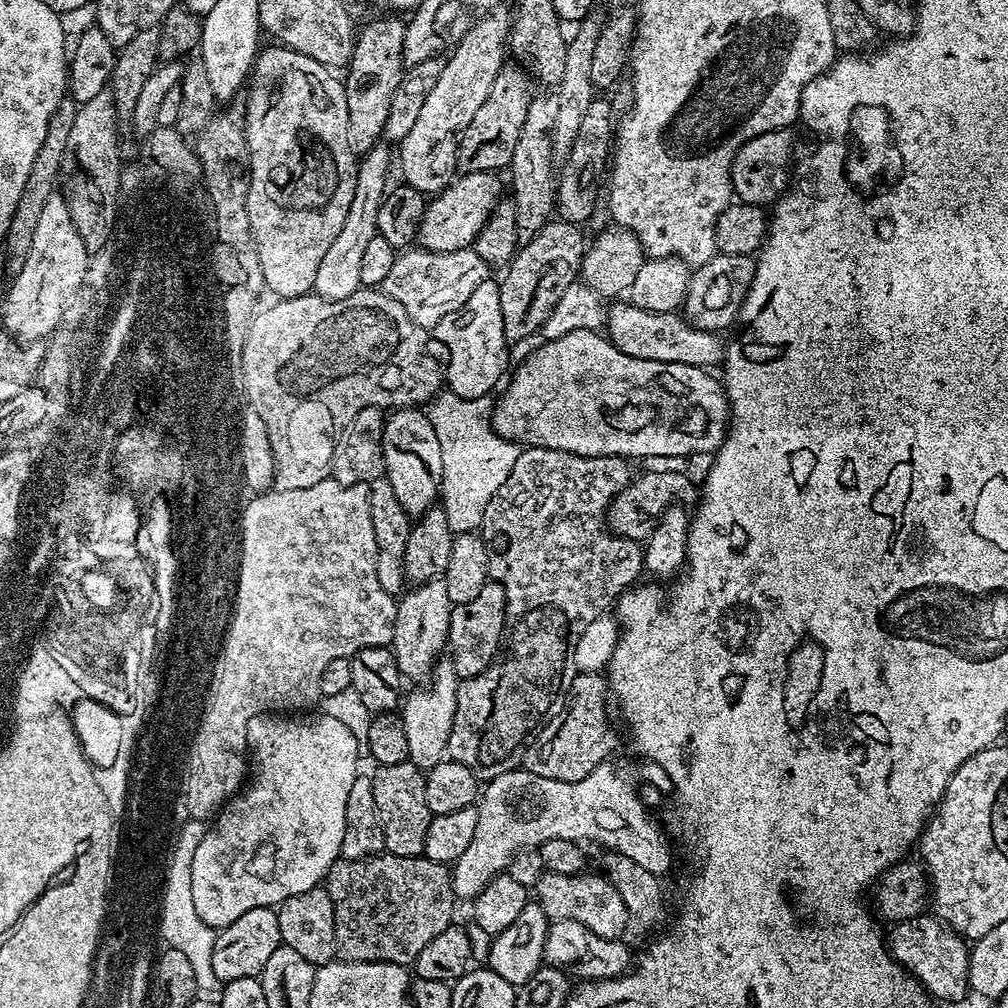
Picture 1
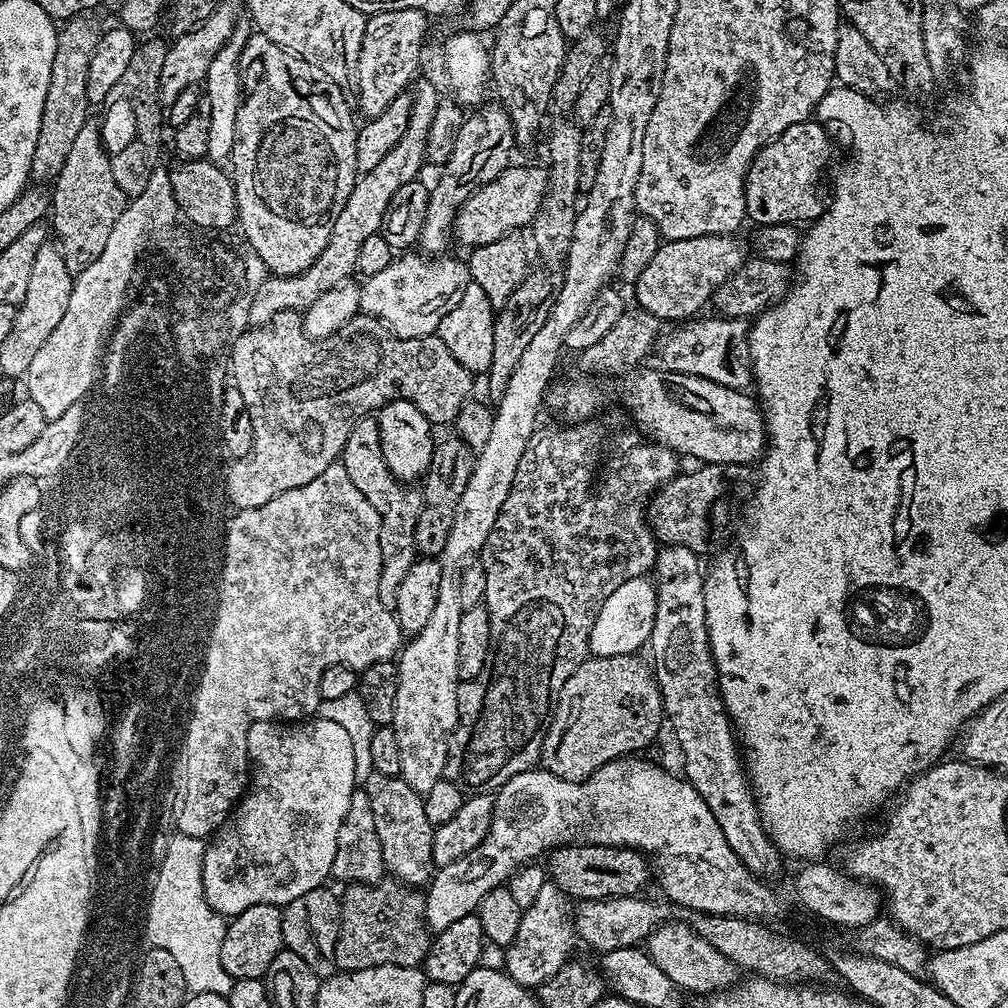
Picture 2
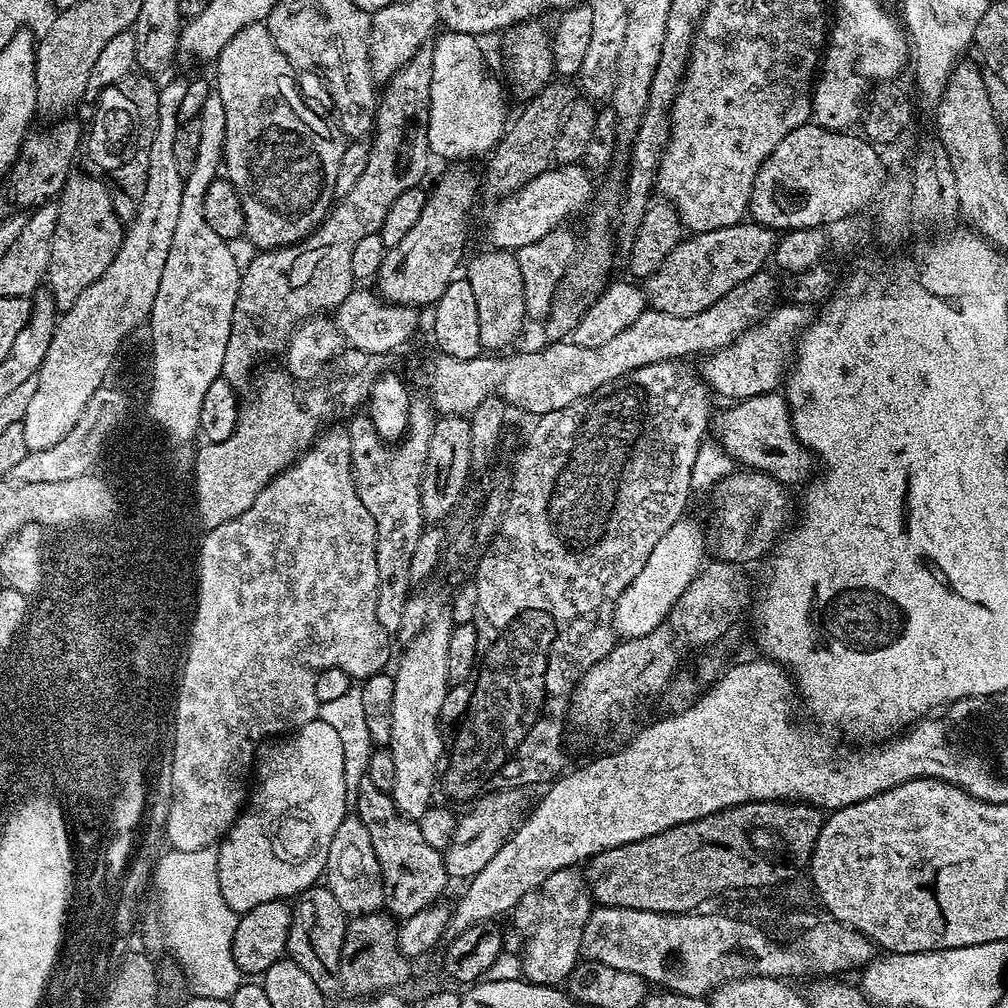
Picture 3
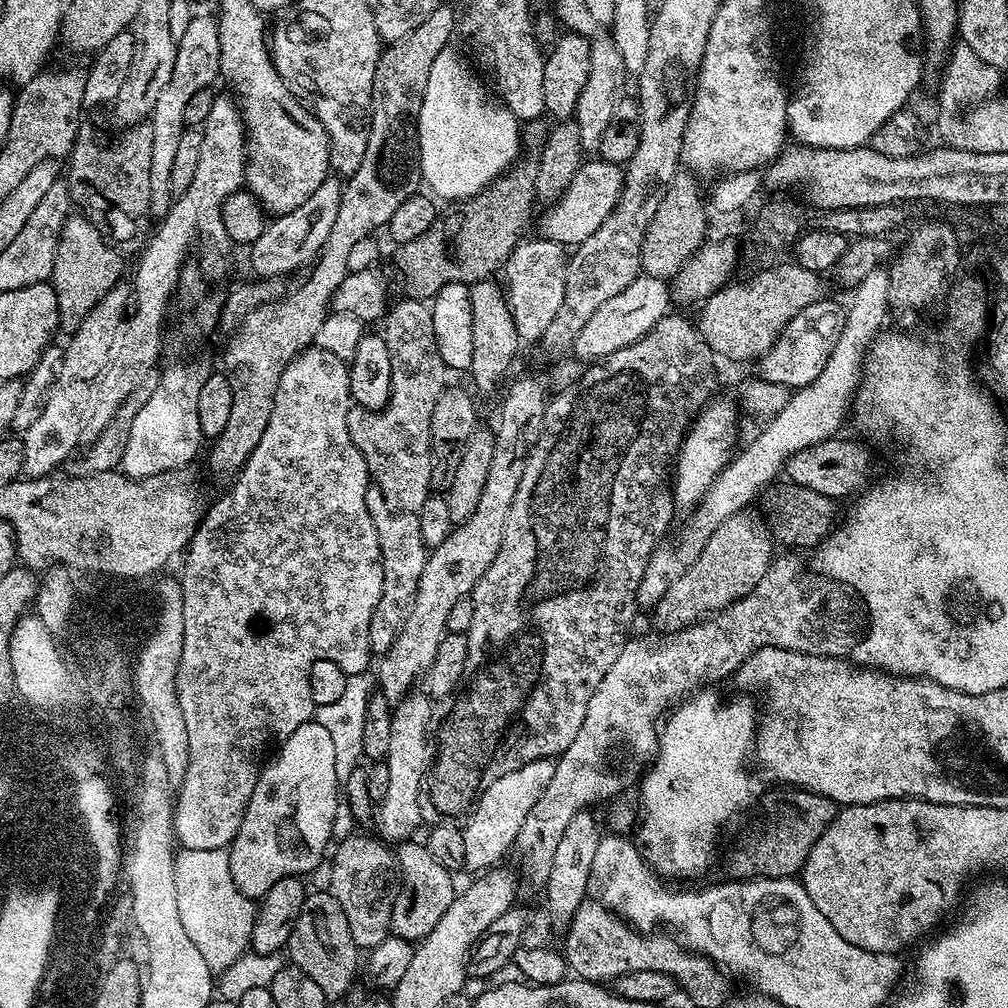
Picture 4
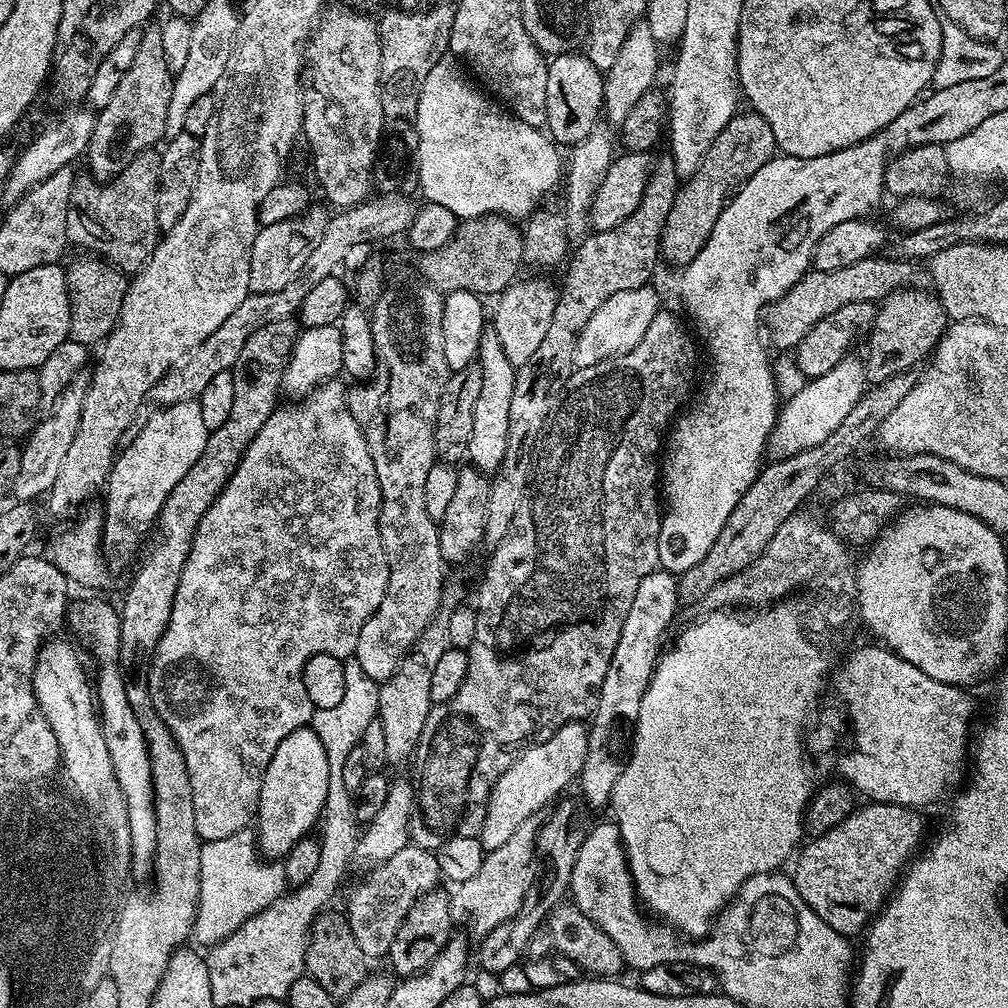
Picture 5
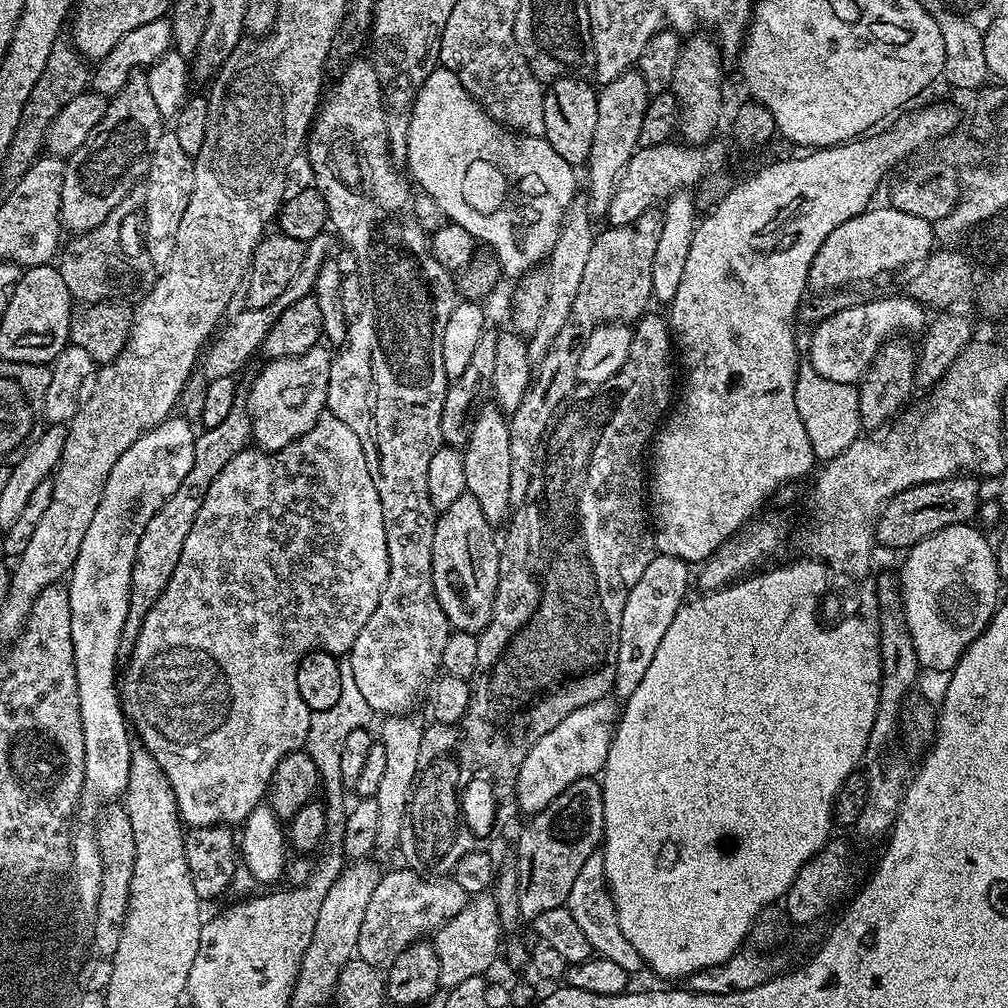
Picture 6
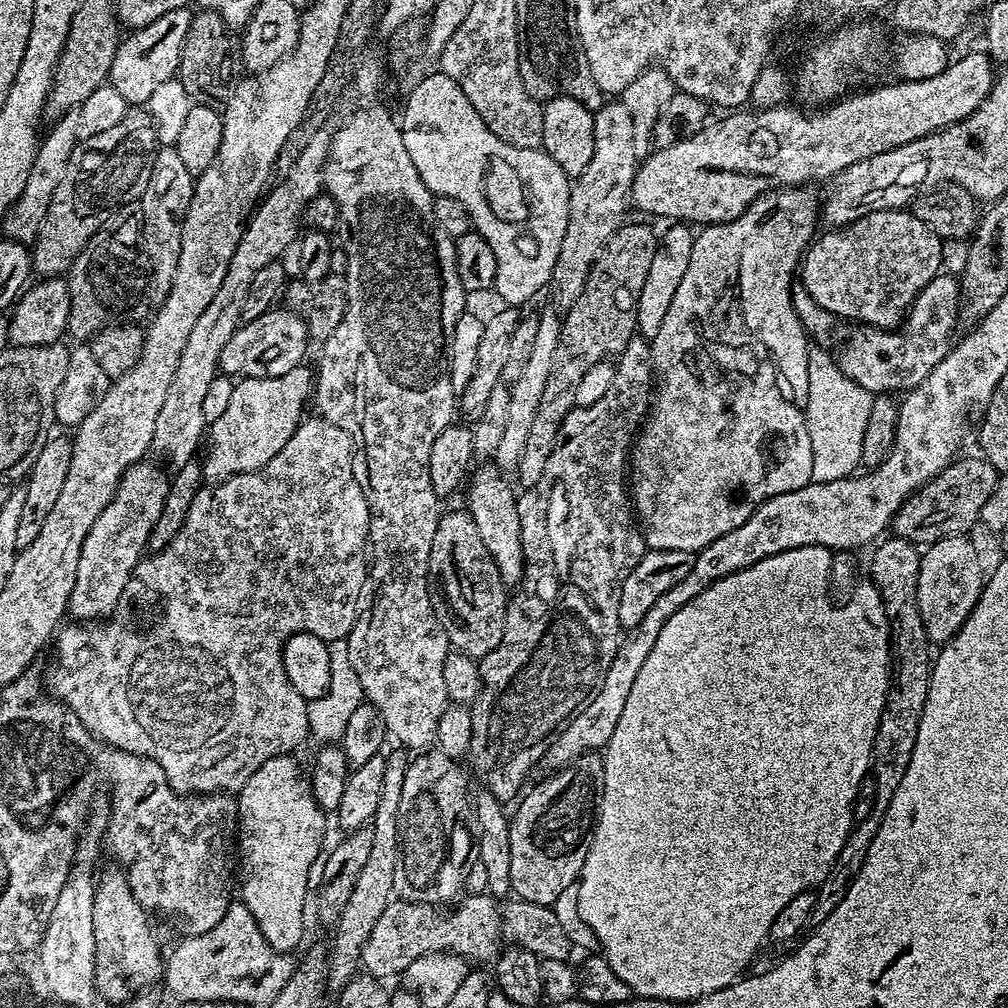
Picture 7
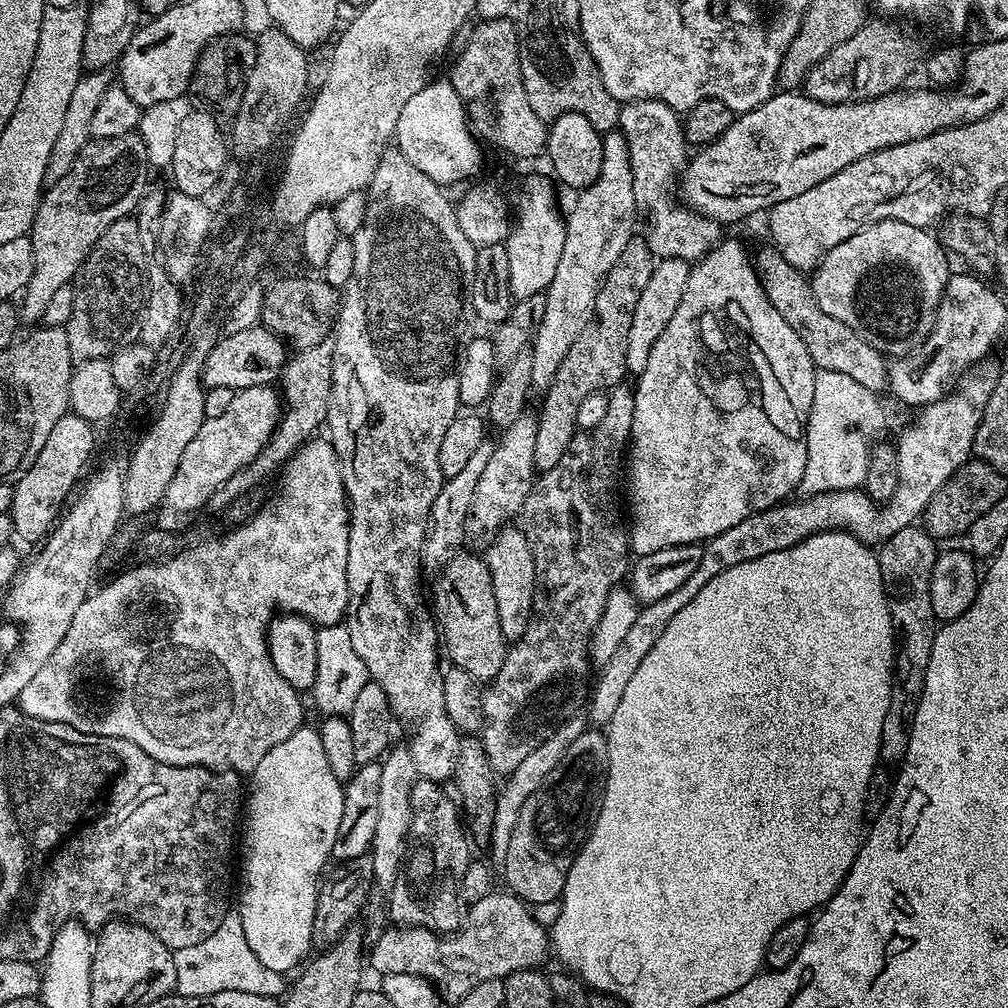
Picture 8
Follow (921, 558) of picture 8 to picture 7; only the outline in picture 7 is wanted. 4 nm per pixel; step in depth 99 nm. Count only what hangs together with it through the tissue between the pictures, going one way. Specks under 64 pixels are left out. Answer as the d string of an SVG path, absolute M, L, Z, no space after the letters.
M908 540L893 541L880 548L876 556L876 584L884 594L888 634L892 642L892 659L894 667L890 672L890 683L886 702L882 710L882 718L878 722L878 734L872 747L872 767L870 780L876 783L876 809L872 816L857 823L852 833L846 838L846 846L842 846L842 854L834 862L828 879L820 885L818 892L822 897L824 916L834 914L834 906L842 902L847 894L852 879L862 870L866 854L870 850L870 842L874 842L874 834L878 834L880 820L890 806L890 798L894 798L894 790L902 783L902 774L906 774L906 766L910 766L910 754L914 754L914 742L918 738L918 722L922 718L922 710L926 706L928 693L928 674L930 671L930 641L926 634L926 626L922 622L920 607L914 597L916 581L916 558L922 554L921 549Z

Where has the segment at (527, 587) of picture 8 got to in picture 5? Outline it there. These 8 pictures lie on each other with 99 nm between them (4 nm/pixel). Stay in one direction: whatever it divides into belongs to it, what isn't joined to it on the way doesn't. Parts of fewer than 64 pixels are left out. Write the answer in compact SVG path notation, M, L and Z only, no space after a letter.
M492 326L485 327L476 363L482 370L482 391L474 406L474 427L470 433L466 460L479 472L491 474L498 470L498 466L502 466L502 458L506 458L506 434L510 434L510 397L514 394L516 381L516 368L506 358L502 343Z

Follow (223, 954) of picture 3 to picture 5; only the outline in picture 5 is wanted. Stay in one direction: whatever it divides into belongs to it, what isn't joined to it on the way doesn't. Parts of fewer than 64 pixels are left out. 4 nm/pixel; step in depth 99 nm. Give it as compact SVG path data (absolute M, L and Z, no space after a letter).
M251 827L235 831L230 838L203 841L199 864L199 902L192 936L203 946L229 937L238 926L285 895L288 888L283 863L258 858L256 834Z

